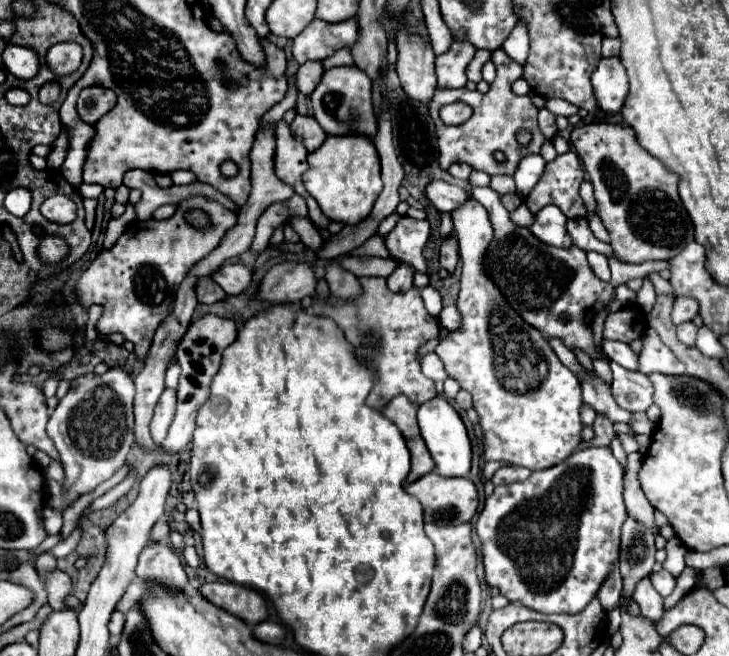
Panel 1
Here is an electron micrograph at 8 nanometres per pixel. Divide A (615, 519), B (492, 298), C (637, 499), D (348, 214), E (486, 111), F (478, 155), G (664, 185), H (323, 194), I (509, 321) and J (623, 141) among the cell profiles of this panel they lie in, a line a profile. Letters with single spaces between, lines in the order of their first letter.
A
B I
C
D H
E F
G J

